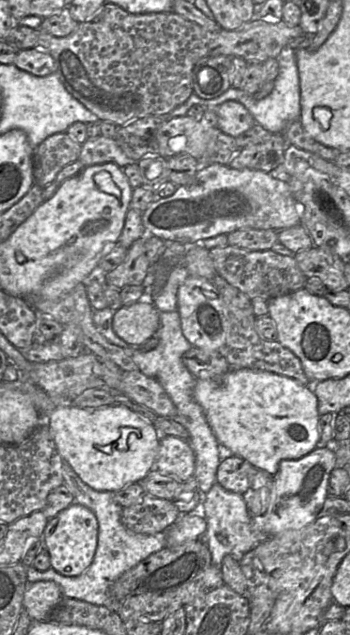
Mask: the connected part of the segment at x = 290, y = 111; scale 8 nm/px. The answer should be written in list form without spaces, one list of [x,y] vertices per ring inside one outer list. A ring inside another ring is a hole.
[[[290,48],[282,49],[280,55],[277,57],[279,64],[279,73],[274,80],[274,88],[272,92],[261,100],[256,100],[253,95],[249,95],[241,89],[235,89],[232,86],[223,94],[214,99],[202,99],[195,93],[181,105],[170,112],[170,118],[185,116],[188,110],[194,105],[201,105],[207,108],[217,108],[226,101],[233,100],[241,103],[253,116],[256,123],[265,128],[271,133],[283,133],[286,126],[295,120],[300,119],[301,105],[300,105],[300,82],[299,73],[296,62],[294,50]]]

